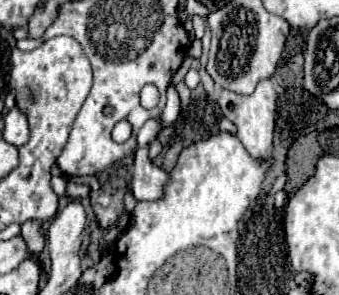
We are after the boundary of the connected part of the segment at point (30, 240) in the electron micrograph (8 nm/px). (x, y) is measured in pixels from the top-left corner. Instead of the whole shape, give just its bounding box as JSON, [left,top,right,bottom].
[21,221,45,255]

